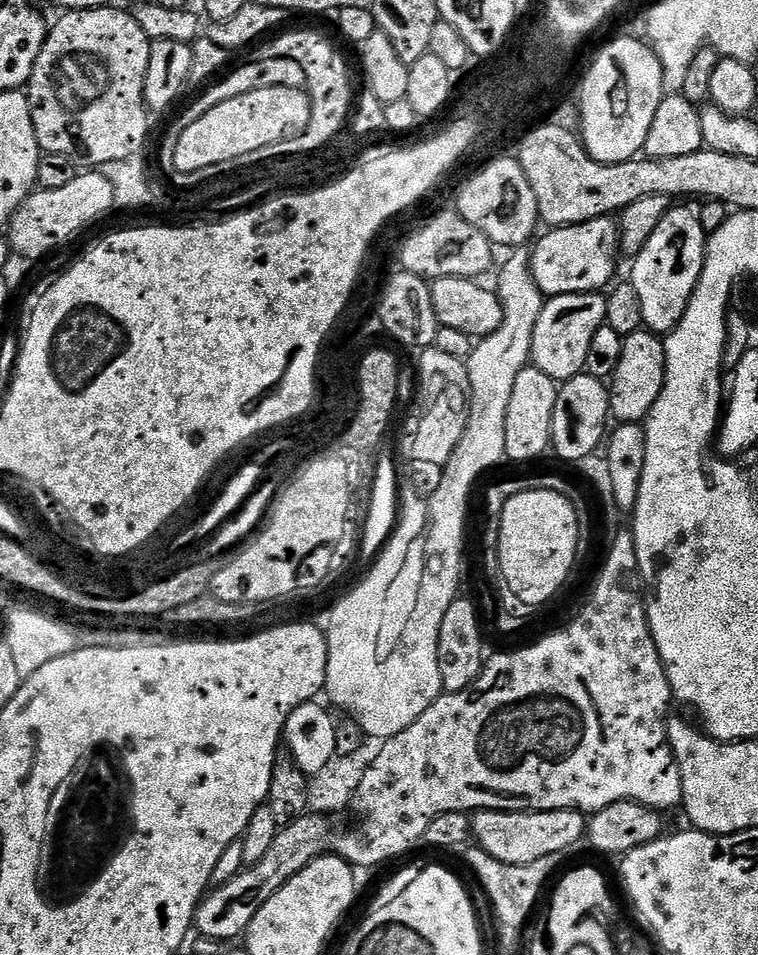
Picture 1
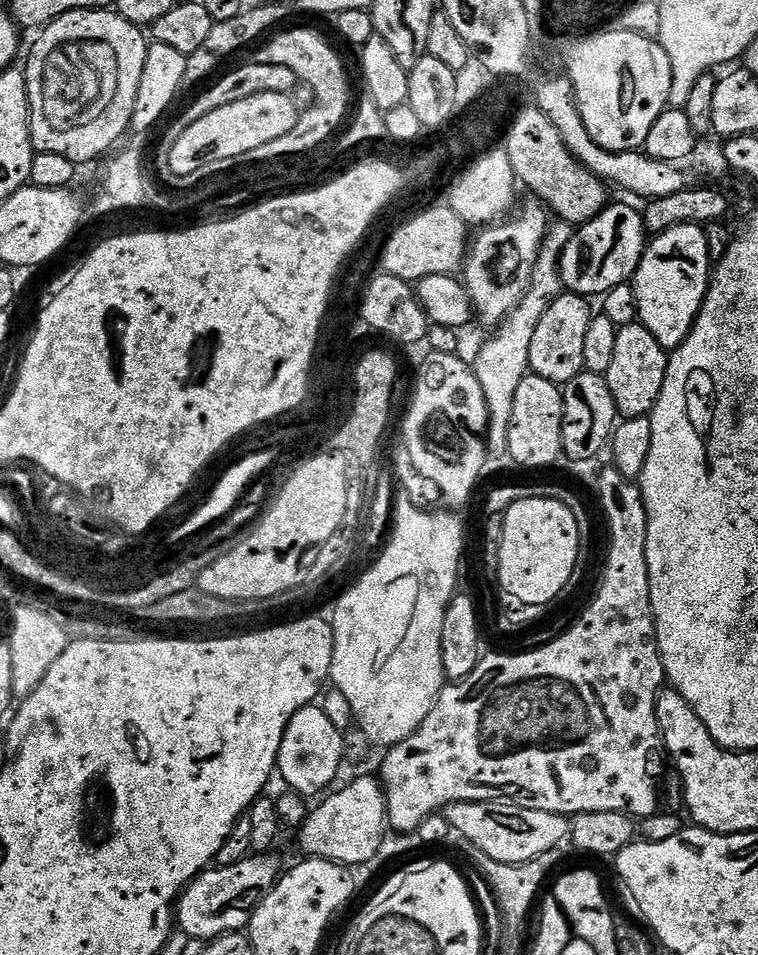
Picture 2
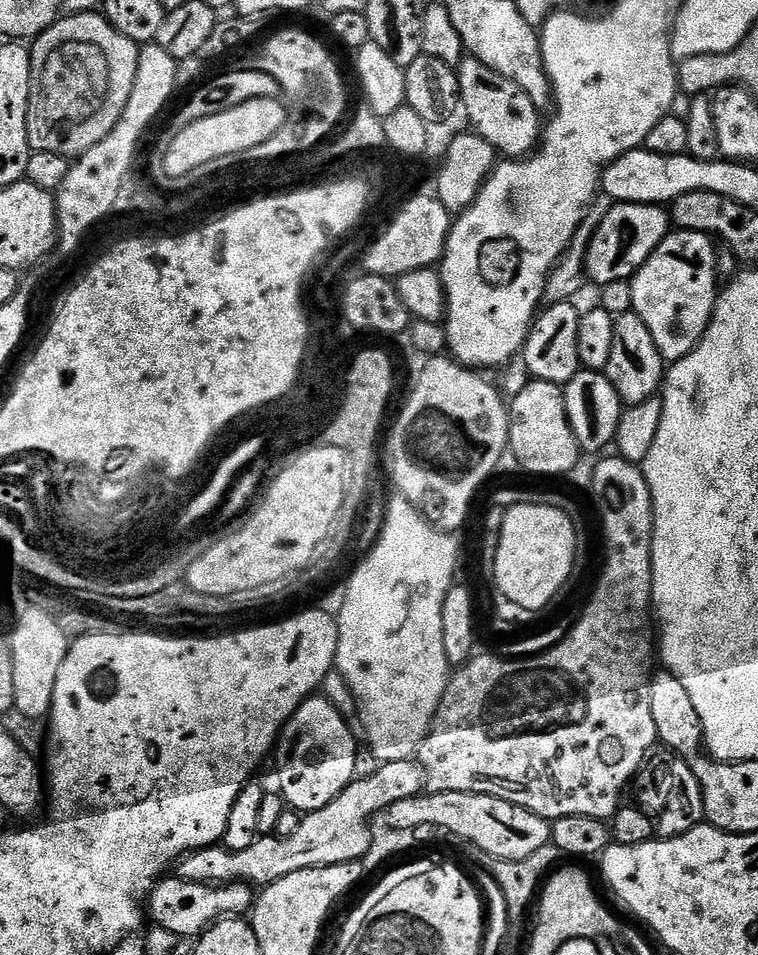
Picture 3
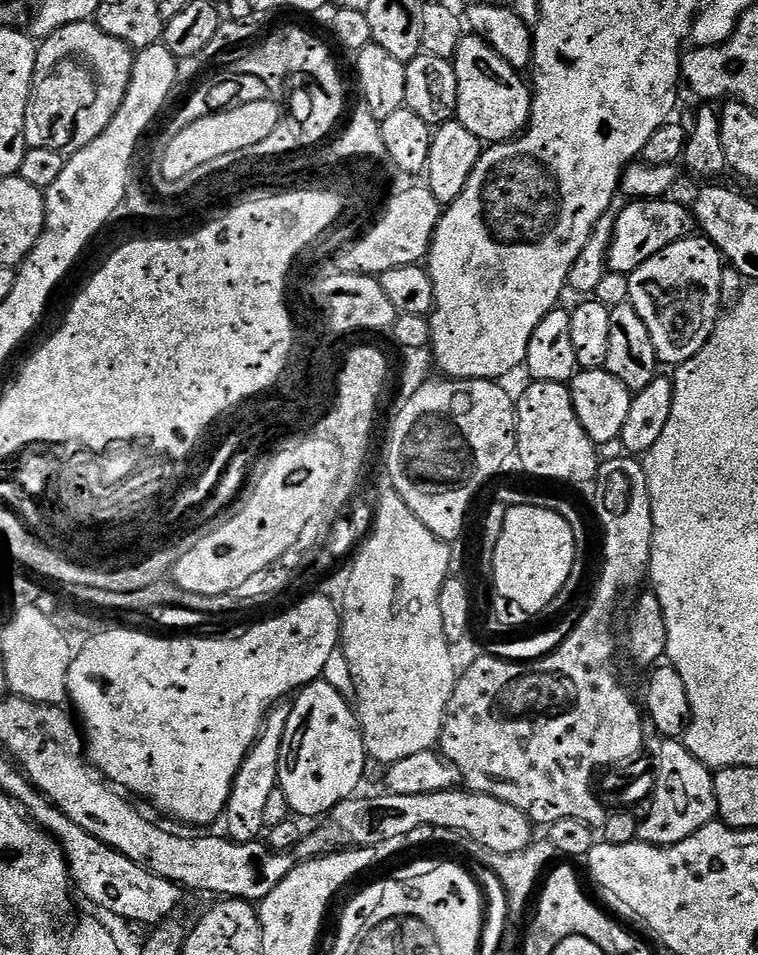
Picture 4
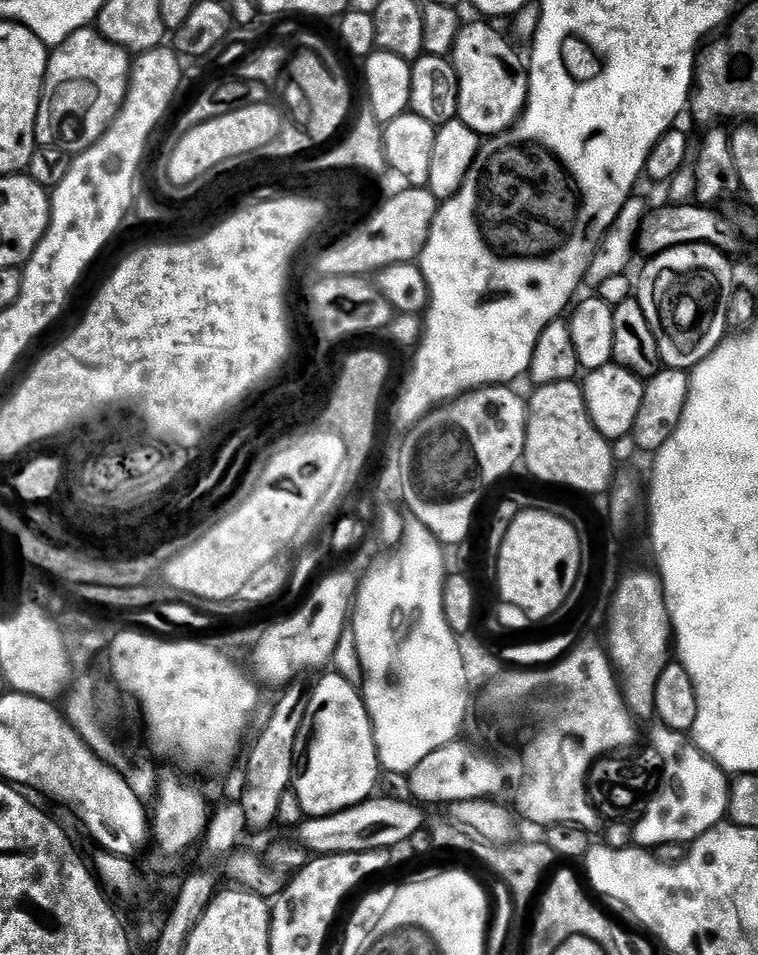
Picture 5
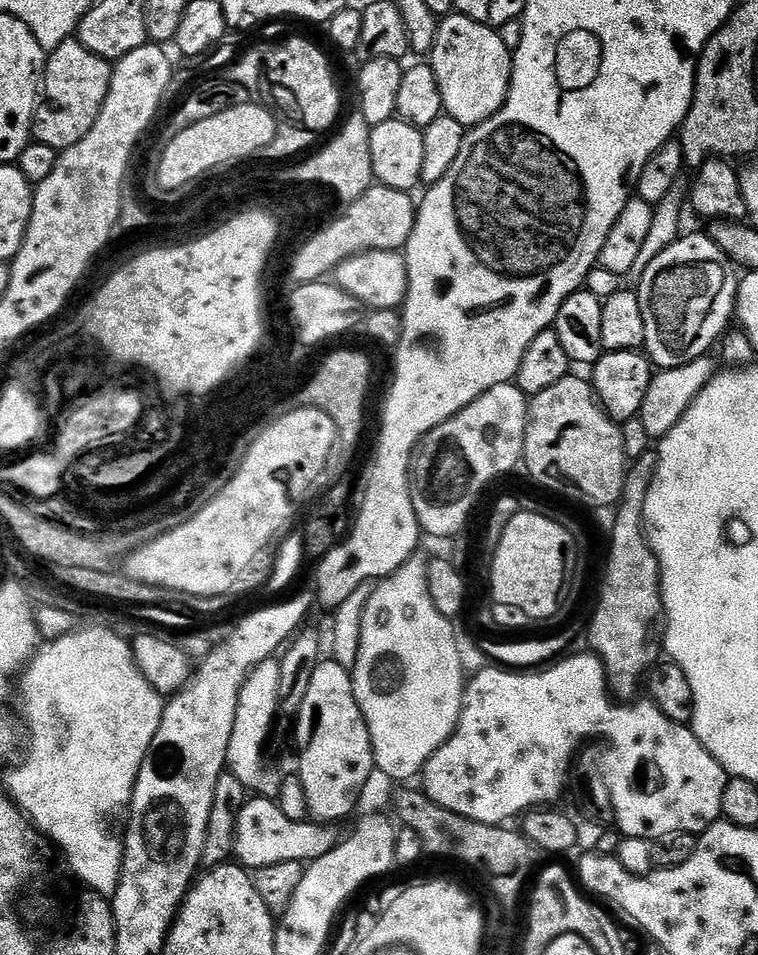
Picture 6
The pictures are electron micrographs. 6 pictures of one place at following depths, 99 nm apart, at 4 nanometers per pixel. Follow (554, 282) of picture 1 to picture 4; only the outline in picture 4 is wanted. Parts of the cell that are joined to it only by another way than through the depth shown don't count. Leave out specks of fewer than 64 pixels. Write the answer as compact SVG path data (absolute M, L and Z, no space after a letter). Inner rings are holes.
M673 198L659 200L632 200L625 203L614 224L614 234L608 251L608 267L613 272L632 273L654 254L666 250L674 242L685 239L694 224L694 217ZM688 227L690 229L688 229Z

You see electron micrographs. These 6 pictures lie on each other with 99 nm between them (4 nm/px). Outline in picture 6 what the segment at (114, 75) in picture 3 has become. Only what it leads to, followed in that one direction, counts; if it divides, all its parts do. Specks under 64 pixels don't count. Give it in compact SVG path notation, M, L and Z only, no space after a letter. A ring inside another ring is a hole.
M69 38L47 57L42 81L42 99L32 121L35 143L57 150L73 148L96 124L108 97L113 65L94 54L79 39Z

